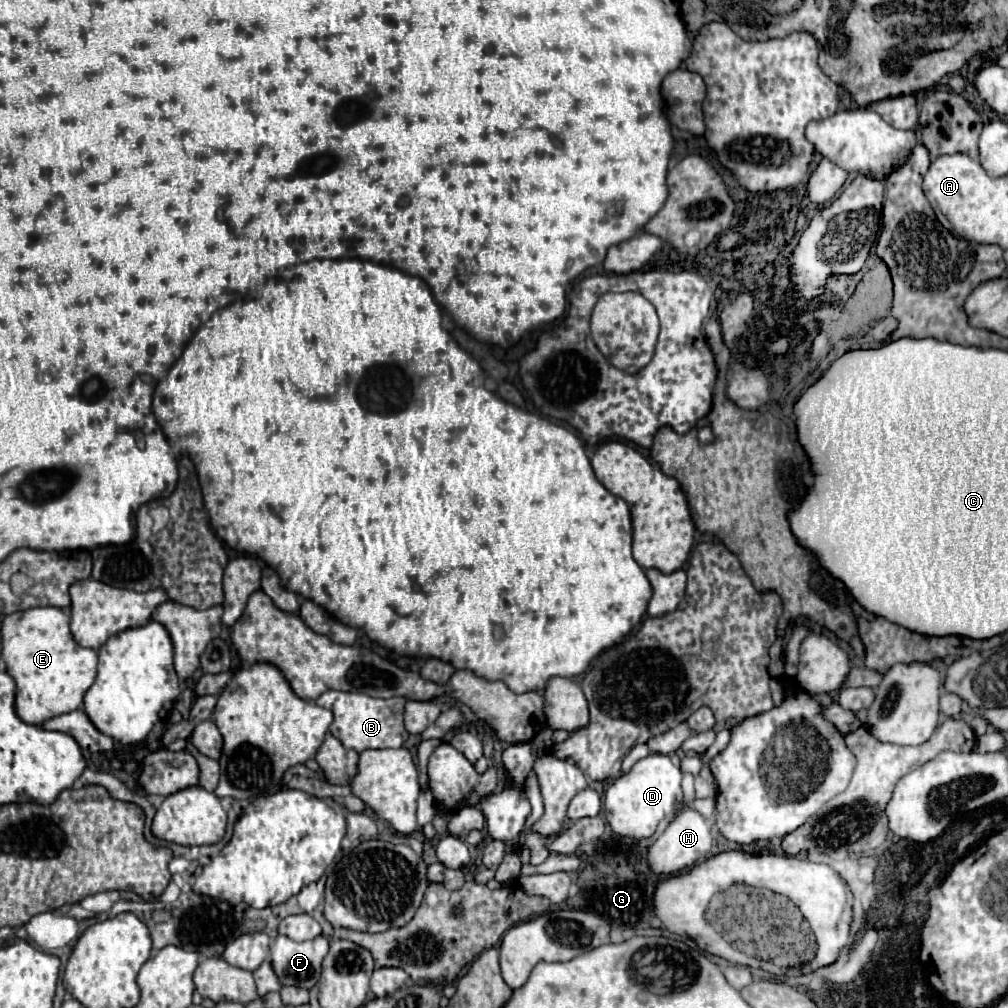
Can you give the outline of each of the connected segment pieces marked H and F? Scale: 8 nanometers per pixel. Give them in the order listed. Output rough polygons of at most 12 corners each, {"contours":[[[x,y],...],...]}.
{"contours":[[[693,808],[649,848],[655,874],[675,874],[711,852],[711,826]],[[277,936],[271,964],[281,984],[313,988],[329,940]]]}

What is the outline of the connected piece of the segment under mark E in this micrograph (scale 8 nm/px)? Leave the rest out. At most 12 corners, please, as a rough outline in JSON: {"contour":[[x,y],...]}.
{"contour":[[61,608],[3,618],[27,724],[77,710],[97,674]]}

